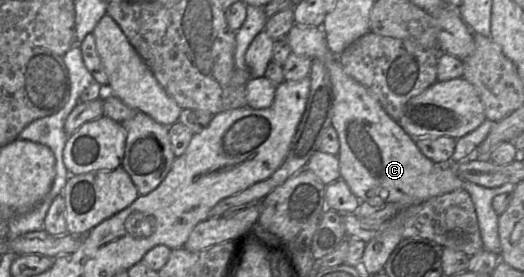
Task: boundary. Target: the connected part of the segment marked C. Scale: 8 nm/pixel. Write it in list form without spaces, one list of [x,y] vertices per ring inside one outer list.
[[[294,24],[287,37],[292,53],[312,60],[321,60],[329,72],[335,96],[331,125],[337,131],[340,141],[338,154],[340,174],[352,193],[361,202],[369,203],[372,206],[381,206],[392,202],[400,204],[403,208],[408,208],[432,197],[463,188],[464,180],[457,177],[448,165],[437,164],[427,158],[417,147],[416,140],[397,121],[392,119],[377,99],[363,85],[345,73],[339,62],[339,55],[335,55],[329,49],[322,28]]]

